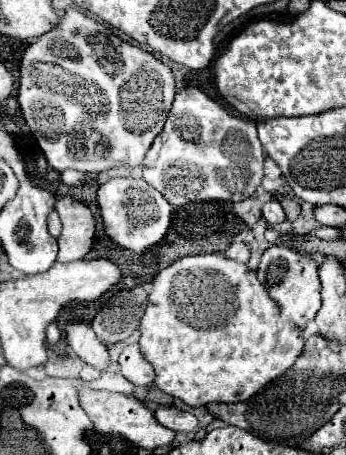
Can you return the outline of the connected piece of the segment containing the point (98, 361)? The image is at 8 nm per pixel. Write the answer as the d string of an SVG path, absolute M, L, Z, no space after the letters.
M68 321L64 327L64 333L66 333L66 343L82 361L98 369L108 369L108 363L110 363L108 351L96 339L88 321Z

